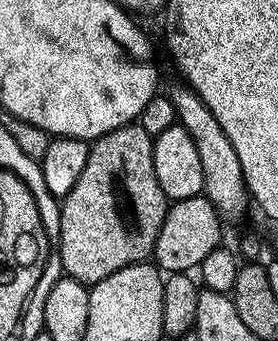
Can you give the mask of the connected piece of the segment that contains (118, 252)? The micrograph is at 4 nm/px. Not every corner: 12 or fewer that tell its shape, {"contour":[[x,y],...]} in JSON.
{"contour":[[154,135],[89,147],[55,252],[84,286],[146,261],[171,205]]}

